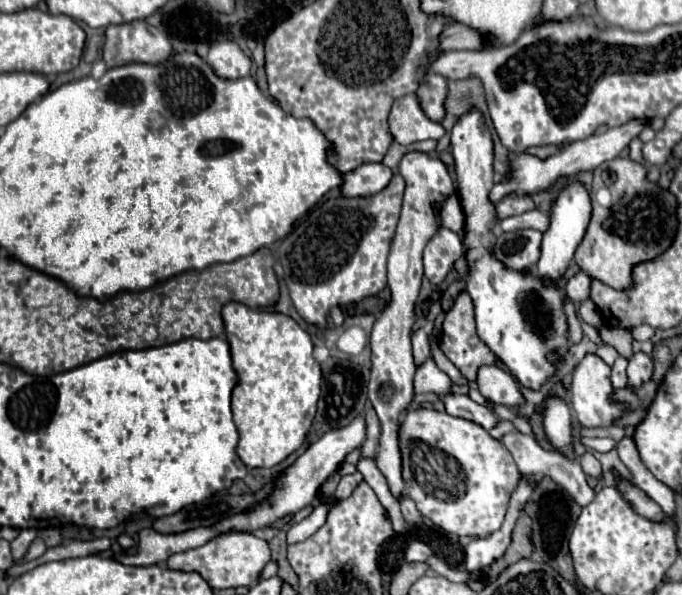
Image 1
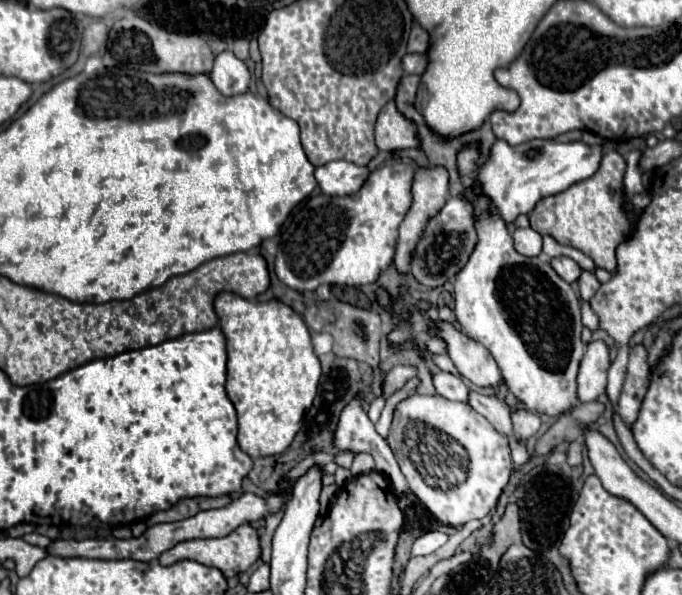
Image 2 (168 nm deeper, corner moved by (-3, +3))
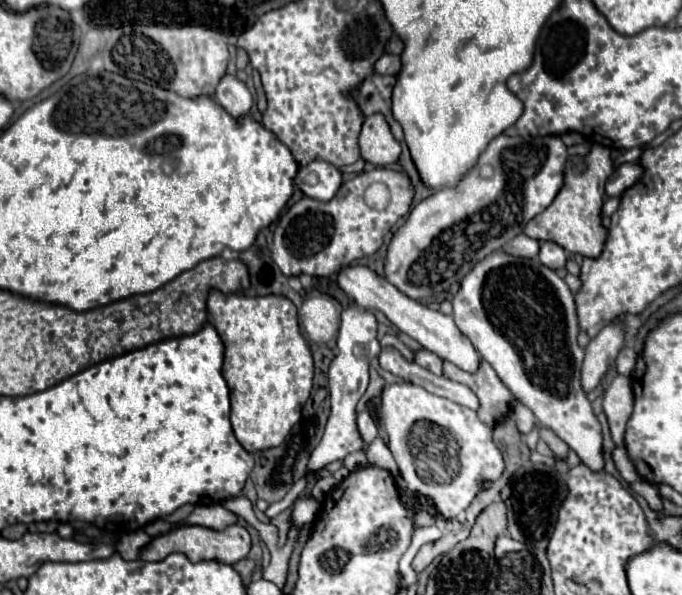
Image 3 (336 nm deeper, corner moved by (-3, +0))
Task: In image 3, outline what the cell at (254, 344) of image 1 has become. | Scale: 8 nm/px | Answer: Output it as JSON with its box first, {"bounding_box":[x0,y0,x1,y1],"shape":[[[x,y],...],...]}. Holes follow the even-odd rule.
{"bounding_box":[208,291,314,453],"shape":[[[210,291],[208,313],[226,347],[222,375],[230,389],[230,405],[232,405],[230,421],[238,443],[250,453],[280,447],[290,429],[300,421],[302,407],[310,397],[312,379],[314,379],[312,353],[308,349],[306,339],[300,333],[294,303],[280,295],[244,297],[236,293],[226,295],[220,291]]]}

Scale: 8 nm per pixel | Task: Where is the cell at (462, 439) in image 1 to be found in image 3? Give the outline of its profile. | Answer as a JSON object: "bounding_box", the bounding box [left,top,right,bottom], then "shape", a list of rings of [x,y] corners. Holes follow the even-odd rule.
{"bounding_box":[380,383,504,519],"shape":[[[412,383],[384,387],[380,401],[382,401],[384,429],[388,435],[388,447],[398,463],[406,487],[414,493],[428,497],[444,519],[456,519],[470,507],[476,495],[480,495],[484,489],[490,489],[490,485],[496,479],[500,479],[504,471],[504,455],[492,439],[492,429],[478,419],[476,411],[452,403],[444,397],[432,395],[426,389]]]}

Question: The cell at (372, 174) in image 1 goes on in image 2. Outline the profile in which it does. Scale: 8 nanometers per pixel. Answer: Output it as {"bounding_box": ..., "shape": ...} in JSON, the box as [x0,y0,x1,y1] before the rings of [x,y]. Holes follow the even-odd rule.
{"bounding_box":[314,160,370,196],"shape":[[[334,160],[326,162],[322,166],[316,166],[314,178],[318,182],[318,188],[322,194],[328,196],[348,196],[358,192],[362,186],[362,180],[370,170],[366,166],[356,166],[356,164],[346,164],[346,160]]]}

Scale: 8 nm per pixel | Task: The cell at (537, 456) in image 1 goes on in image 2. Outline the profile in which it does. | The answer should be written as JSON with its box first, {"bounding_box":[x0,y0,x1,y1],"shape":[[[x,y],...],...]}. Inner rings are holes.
{"bounding_box":[468,390,512,436],"shape":[[[470,390],[470,394],[468,394],[468,404],[478,414],[482,414],[500,434],[504,434],[504,436],[510,434],[512,422],[510,422],[510,412],[508,412],[506,404],[502,404],[494,396],[486,396],[486,394],[480,394],[474,390]]]}

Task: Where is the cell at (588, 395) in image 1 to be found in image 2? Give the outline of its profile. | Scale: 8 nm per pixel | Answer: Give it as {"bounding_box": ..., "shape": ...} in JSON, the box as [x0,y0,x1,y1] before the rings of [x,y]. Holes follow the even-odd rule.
{"bounding_box":[578,340,610,402],"shape":[[[592,340],[580,362],[578,372],[578,400],[592,402],[606,388],[606,372],[610,366],[608,346],[602,340]]]}

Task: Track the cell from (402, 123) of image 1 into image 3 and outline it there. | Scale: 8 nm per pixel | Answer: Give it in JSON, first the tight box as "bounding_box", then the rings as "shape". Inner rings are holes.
{"bounding_box":[358,113,402,167],"shape":[[[382,113],[370,115],[366,119],[358,143],[360,143],[362,159],[378,167],[396,163],[402,153],[400,141],[392,135],[390,125],[386,123],[386,117]]]}

